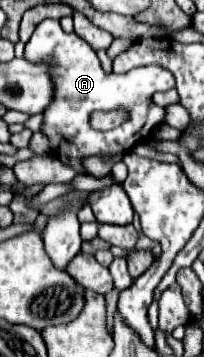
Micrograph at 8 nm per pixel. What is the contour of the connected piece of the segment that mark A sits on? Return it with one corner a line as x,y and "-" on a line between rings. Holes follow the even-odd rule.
45,19
25,45
25,59
31,63
49,63
49,75
53,81
53,99
43,109
41,133
49,139
49,151
67,167
77,173
87,173
83,167
85,157
115,157
123,155
137,145
137,141
149,139
153,129
161,123
163,107
157,107
151,97
157,91
167,91
175,87
175,77
161,65
145,65
131,69
125,75
105,73
97,53
75,33
65,33
59,21
-
127,109
129,121
107,133
95,131
89,125
89,115
93,111

